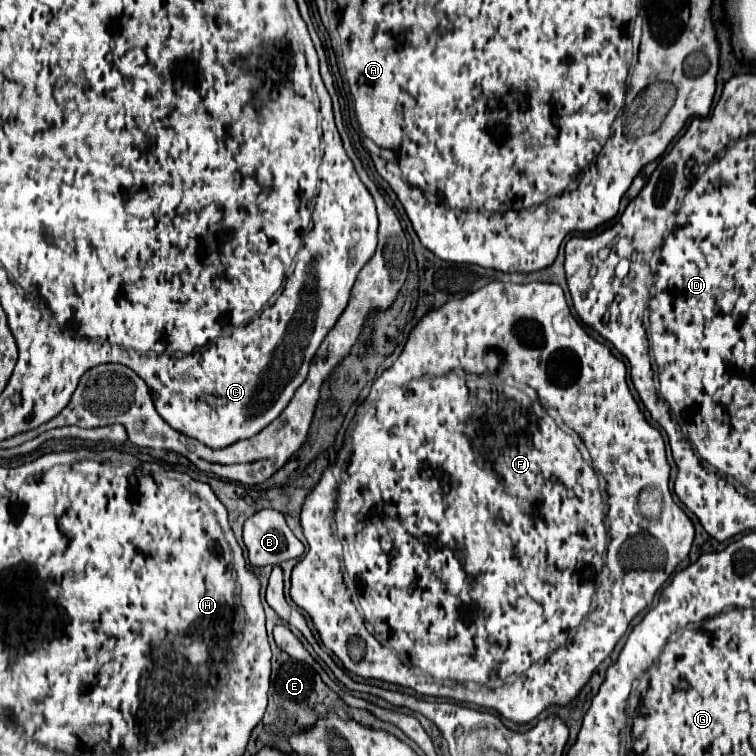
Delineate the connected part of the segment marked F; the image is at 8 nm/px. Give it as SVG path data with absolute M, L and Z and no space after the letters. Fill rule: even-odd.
M494 281L494 283L490 283L490 285L486 285L486 287L482 287L482 289L478 289L478 291L474 291L474 293L470 293L470 295L466 295L466 297L464 297L464 299L460 299L460 301L448 301L448 303L446 303L446 305L442 305L442 307L440 307L440 309L434 309L434 311L430 311L430 313L428 313L428 315L426 315L426 317L424 317L424 319L422 319L422 321L420 321L420 323L418 323L418 325L416 325L416 327L414 327L414 331L412 331L412 333L410 333L410 337L408 337L408 341L406 341L406 345L404 345L404 351L402 351L402 353L400 353L400 357L398 357L398 359L396 359L396 361L394 361L394 365L392 365L392 367L390 367L390 369L386 369L386 371L384 371L384 373L382 373L382 375L380 375L380 377L378 377L378 379L376 379L376 383L374 383L374 385L372 385L372 391L370 391L370 394L369 394L369 395L368 395L368 397L367 397L367 398L366 398L366 400L364 400L364 401L363 401L363 403L362 403L362 404L361 404L361 405L360 405L360 406L359 406L359 407L358 407L358 408L357 408L357 410L356 410L356 414L355 414L355 416L354 416L354 418L353 418L353 422L351 422L351 423L350 423L350 425L349 425L349 427L348 427L348 429L347 429L347 431L346 431L346 435L345 435L345 441L344 441L344 443L343 443L343 445L342 445L342 447L341 447L341 448L340 448L340 450L339 450L339 451L338 451L338 452L337 452L337 454L336 454L336 459L335 459L335 462L334 462L334 463L333 463L333 464L332 464L332 465L331 465L331 471L324 471L324 475L322 475L322 479L320 479L320 481L318 481L318 485L316 485L316 487L314 487L314 489L312 489L312 491L310 491L310 495L308 495L308 497L306 497L306 503L304 503L304 507L302 507L302 515L300 515L300 523L302 523L302 529L304 529L304 537L306 537L306 541L308 541L308 547L310 547L310 549L308 549L308 553L306 553L306 555L304 555L304 557L302 557L302 559L300 559L300 561L298 561L298 565L296 565L296 567L294 567L294 569L292 569L292 589L290 589L290 595L292 595L292 599L294 599L294 601L296 601L296 603L298 603L298 605L300 605L300 607L302 607L302 609L304 609L304 611L306 611L306 613L308 613L308 615L310 615L310 617L312 617L312 621L314 621L314 625L316 625L316 629L318 629L318 633L320 633L320 639L322 639L322 643L324 643L324 645L326 645L326 647L328 647L328 649L330 649L330 651L332 651L332 653L336 653L336 655L338 655L338 659L340 659L340 661L342 661L342 663L344 663L344 667L346 667L346 669L348 669L348 671L350 671L350 673L352 673L352 675L358 675L358 677L362 677L362 679L382 679L382 681L390 681L390 683L400 683L400 685L406 685L406 687L410 687L410 689L414 689L414 691L416 691L416 693L420 693L420 695L436 695L436 697L448 697L448 699L454 699L454 701L464 701L464 703L474 703L474 705L480 705L480 707L490 707L490 709L496 709L496 711L498 711L498 713L500 713L500 715L502 715L502 717L506 717L506 719L512 719L512 721L514 721L514 723L528 723L528 721L532 721L532 719L534 719L534 717L536 717L536 715L538 715L538 713L540 713L540 711L544 711L544 709L546 709L546 707L548 707L548 705L552 705L552 703L556 703L556 705L566 705L566 703L570 703L570 701L572 701L572 699L574 699L574 697L576 697L576 695L578 695L578 691L580 691L580 689L582 689L582 687L584 687L584 685L586 685L586 683L588 683L588 679L590 679L590 677L592 677L592 673L594 673L594 671L596 671L596 667L598 667L598 663L602 663L602 661L604 661L604 659L606 659L606 657L608 657L608 655L610 655L610 653L612 653L612 649L614 649L614 647L616 647L616 643L618 643L618 641L620 641L620 637L622 637L622 635L624 635L624 633L626 633L626 629L628 629L628 625L630 625L630 621L632 621L632 619L634 619L634 617L636 617L636 613L640 613L640 611L642 611L642 609L646 609L646 607L648 607L648 605L650 605L650 603L652 603L652 599L654 599L654 593L656 593L656 591L658 591L658 589L660 589L660 587L662 587L662 583L664 583L664 581L666 581L666 579L668 579L668 577L670 577L670 575L672 575L672 571L674 571L674 569L676 569L676 565L678 565L678 563L680 563L680 561L684 561L684 559L686 559L686 557L688 557L688 551L690 551L690 547L692 547L692 544L693 544L693 541L694 541L694 536L695 536L695 528L694 528L694 525L693 525L693 523L692 523L692 521L690 521L690 517L688 517L688 515L686 515L686 513L684 513L684 511L682 511L682 509L680 509L680 507L678 507L678 505L676 505L676 503L674 503L674 499L672 499L672 495L670 495L670 491L668 491L668 479L670 479L670 465L668 465L668 463L666 463L666 445L664 445L664 439L662 439L662 433L660 433L660 431L658 431L658 429L656 429L656 427L654 427L654 425L650 425L650 423L648 423L648 421L646 421L646 417L644 417L644 413L642 413L642 411L640 411L640 407L638 407L638 403L636 403L636 401L634 401L634 397L632 397L632 393L630 393L630 389L628 389L628 383L626 383L626 365L624 365L624 361L622 361L622 359L618 359L618 357L614 357L614 355L612 355L612 353L610 353L610 349L608 349L608 347L606 347L606 345L602 345L602 343L598 343L598 341L594 341L594 339L592 339L592 337L590 337L590 335L588 335L588 333L586 333L586 331L584 331L584 329L582 329L582 327L580 327L580 323L578 323L578 321L576 321L576 319L574 319L574 317L572 317L572 313L570 313L570 307L568 307L568 303L566 303L566 297L564 297L564 291L562 291L562 287L560 287L560 285L556 285L556 283L540 283L540 281L536 281L536 283L526 283L526 285L518 285L518 283L502 283L502 281ZM560 313L562 313L562 315L564 315L564 317L566 317L566 319L564 319L564 321L562 321L562 325L558 325L558 327L556 327L556 315L560 315ZM488 351L494 351L494 353L498 353L498 357L500 357L500 369L498 369L498 371L496 371L496 373L490 373L490 371L488 371L488 369L486 369L486 365L484 365L484 361L482 361L482 355L484 355L484 353L488 353ZM510 371L520 371L520 379L522 379L522 385L526 385L526 387L532 387L532 389L536 389L536 391L538 391L538 395L540 395L540 403L542 403L542 405L540 405L540 403L538 403L538 401L534 401L534 399L530 399L530 397L529 397L529 390L528 390L528 389L525 389L525 390L526 390L526 394L524 394L524 392L523 392L523 391L520 391L520 385L518 385L518 383L508 383L508 381L514 381L514 377L510 377ZM338 463L342 463L342 464L345 464L345 469L344 469L344 473L342 473L342 474L341 474L341 481L340 481L340 482L338 482L338 483L339 483L339 486L338 486L338 483L336 483L336 479L334 479L334 475L332 475L332 473L333 473L333 467L334 467L334 465L335 465L335 464L338 464ZM596 475L597 475L597 476L598 476L598 477L599 477L599 475L602 475L602 476L603 476L603 477L604 477L604 479L606 479L606 495L608 495L608 499L606 499L606 503L608 503L608 513L606 513L606 519L608 519L608 533L610 533L610 545L608 545L608 543L606 543L606 525L604 525L604 513L602 513L602 509L604 509L604 499L602 499L602 495L600 495L600 489L598 489L598 477L596 477ZM644 487L656 487L656 489L658 489L658 491L660 491L660 493L662 493L662 497L664 497L664 513L662 513L662 517L660 517L660 519L646 519L646 517L642 517L642 515L640 515L640 513L638 513L638 509L636 509L636 507L638 507L638 493L640 493L640 491L642 491L642 489L644 489ZM342 565L344 565L344 571L346 571L346 573L348 573L348 575L352 575L352 579L354 579L354 583L356 583L356 593L358 593L358 605L356 605L356 603L354 603L354 599L352 599L352 593L350 593L350 591L348 591L348 587L346 587L346 583L344 583L344 579L342 579ZM594 567L603 567L603 569L602 569L602 570L601 570L601 572L600 572L600 573L599 573L599 574L598 574L598 575L597 575L597 576L596 576L596 575L594 575ZM624 595L632 595L632 597L634 597L634 599L632 599L632 611L626 611L626 613L624 613ZM412 667L414 667L414 669L420 669L420 671L422 671L422 673L424 673L424 675L428 675L428 677L432 677L432 679L434 679L434 681L444 681L444 683L460 683L460 685L486 685L486 687L490 687L490 689L478 689L478 693L470 693L470 689L446 689L446 685L434 685L434 681L426 681L426 677L418 677L418 673L414 673L414 669L412 669ZM492 679L500 679L500 685L496 685L496 687L494 687L494 685L492 685Z

